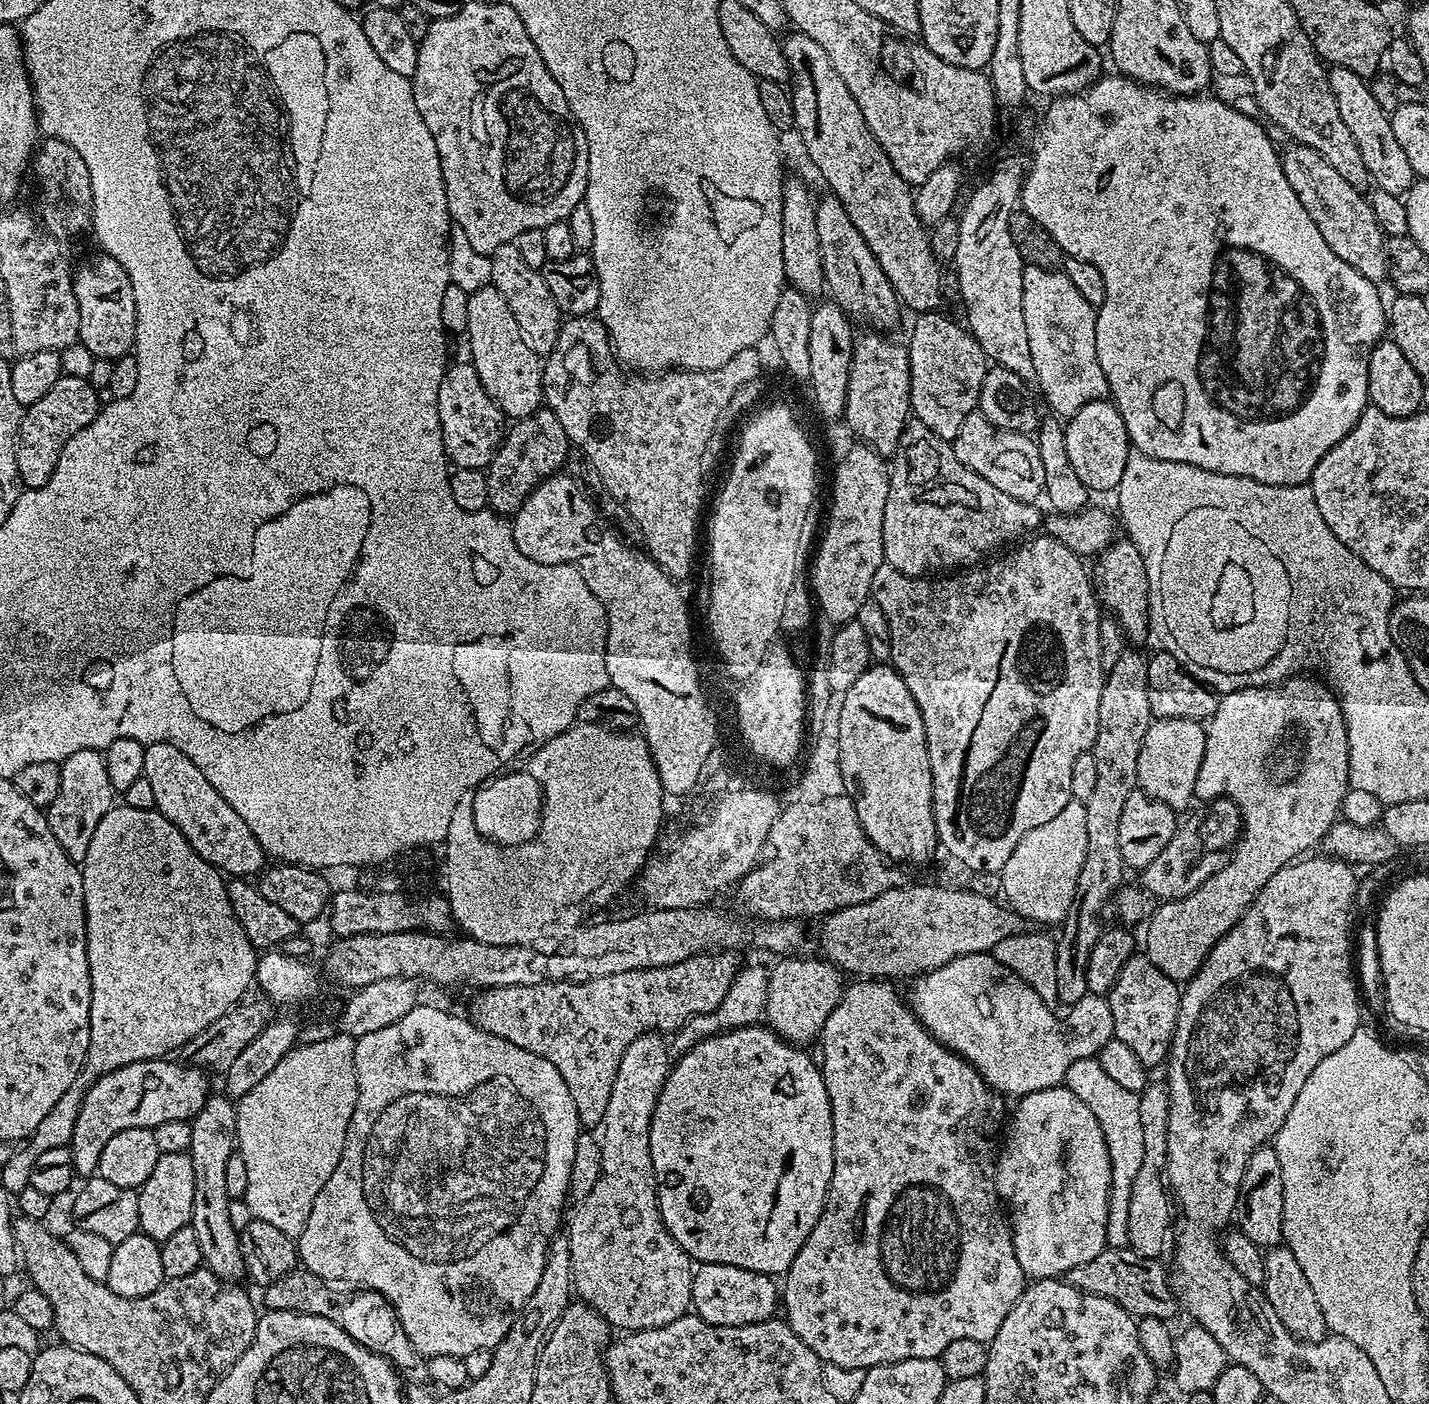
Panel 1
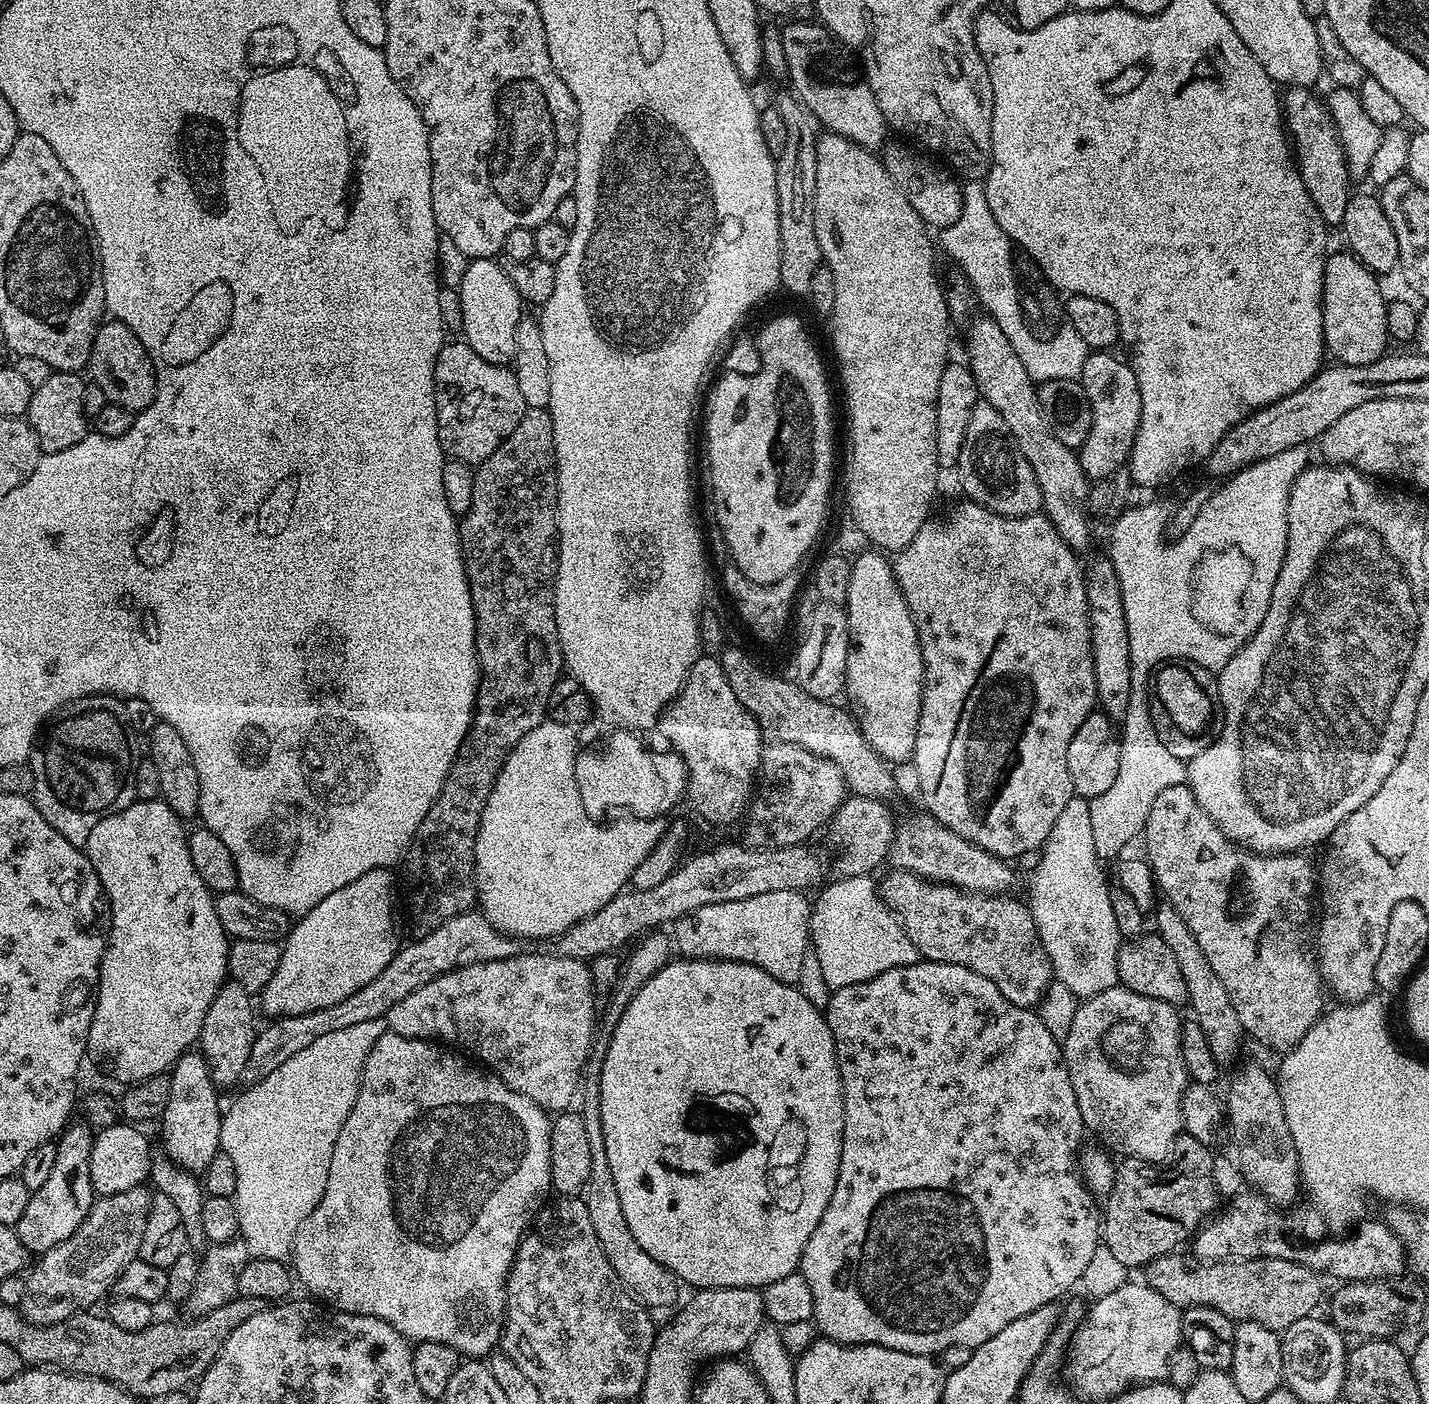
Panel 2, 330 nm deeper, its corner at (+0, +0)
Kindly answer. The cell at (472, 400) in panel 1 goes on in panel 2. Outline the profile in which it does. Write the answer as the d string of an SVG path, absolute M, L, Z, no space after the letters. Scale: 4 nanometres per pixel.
M466 342L459 343L445 343L434 370L438 438L445 457L475 466L490 458L514 434L514 426L526 409L511 367L486 362Z

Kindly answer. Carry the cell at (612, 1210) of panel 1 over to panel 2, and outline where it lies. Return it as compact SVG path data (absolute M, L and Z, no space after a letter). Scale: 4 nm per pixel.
M652 932L645 935L625 961L621 978L613 994L608 1008L603 1009L601 1020L594 1032L592 1049L588 1052L588 1061L583 1064L580 1087L580 1113L585 1123L586 1135L590 1149L590 1178L588 1185L582 1193L582 1199L586 1210L590 1210L590 1222L594 1226L594 1234L598 1234L598 1242L610 1262L614 1266L614 1274L623 1282L625 1288L640 1301L641 1305L649 1309L668 1308L676 1300L676 1287L678 1281L666 1266L654 1262L638 1242L634 1242L634 1234L630 1234L630 1226L626 1226L626 1217L622 1214L622 1202L618 1198L618 1190L614 1187L614 1174L610 1174L610 1162L606 1162L606 1142L602 1138L602 1114L600 1113L600 1075L602 1074L602 1062L606 1058L606 1050L610 1046L610 1038L614 1038L614 1030L617 1020L624 1012L625 1006L632 1000L632 996L654 976L658 970L669 963L672 951L671 941L660 935L660 932Z

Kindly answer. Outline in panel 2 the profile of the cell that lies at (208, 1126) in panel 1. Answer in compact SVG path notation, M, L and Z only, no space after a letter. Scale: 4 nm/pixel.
M229 979L220 987L218 994L214 994L214 1002L210 1002L210 1010L206 1010L206 1018L202 1022L198 1048L208 1063L210 1078L217 1089L224 1090L231 1084L239 1085L243 1081L246 1062L258 1031L255 1015L253 997L242 990L238 982Z

